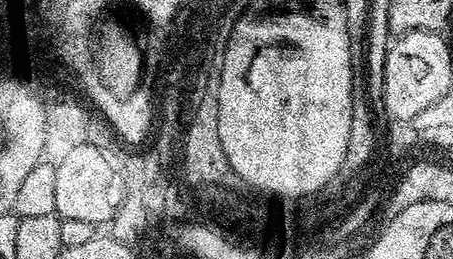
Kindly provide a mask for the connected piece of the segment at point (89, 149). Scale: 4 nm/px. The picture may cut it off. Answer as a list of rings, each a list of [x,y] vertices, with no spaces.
[[[89,143],[78,144],[58,165],[56,171],[55,214],[62,219],[84,219],[84,223],[101,226],[101,221],[113,222],[122,205],[125,183],[119,166],[109,161],[107,150]]]

